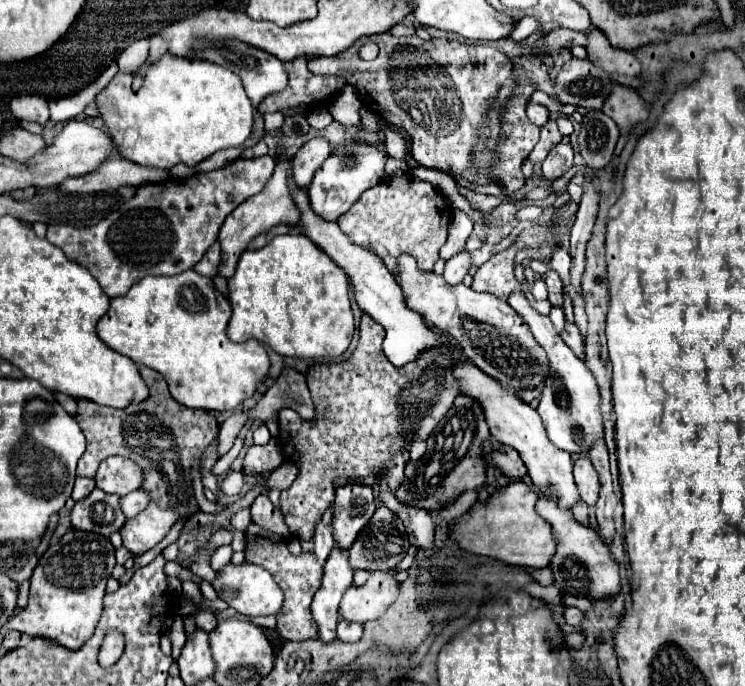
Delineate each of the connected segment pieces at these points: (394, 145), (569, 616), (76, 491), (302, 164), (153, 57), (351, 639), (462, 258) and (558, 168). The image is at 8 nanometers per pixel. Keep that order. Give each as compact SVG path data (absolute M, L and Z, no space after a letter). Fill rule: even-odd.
M384 124L384 133L387 135L385 137L385 147L387 147L387 153L389 155L397 155L399 159L407 159L407 141L403 139L403 135L395 129L391 129L388 125Z
M569 607L569 609L563 613L563 617L565 617L565 623L567 623L567 625L579 627L581 621L585 619L585 613L583 613L581 609L577 609L577 607Z
M77 477L75 479L75 487L73 487L73 499L75 501L81 501L81 499L85 499L91 491L95 489L95 481L93 479L87 479L87 477Z
M315 137L307 141L293 159L293 175L295 183L301 187L307 187L315 175L315 171L325 163L327 157L331 157L333 147L325 137Z
M159 37L151 39L151 47L149 47L149 57L147 61L157 61L159 57L163 57L167 53L167 43L161 41Z
M339 621L337 625L337 639L343 643L355 643L361 639L363 633L363 625L361 623L347 623L347 621Z
M461 251L461 253L453 255L453 257L445 263L445 273L443 273L445 281L451 283L451 285L461 283L463 277L467 275L471 263L473 263L473 257L471 257L469 251Z
M559 143L543 161L541 171L547 181L555 181L573 167L573 149L569 143Z

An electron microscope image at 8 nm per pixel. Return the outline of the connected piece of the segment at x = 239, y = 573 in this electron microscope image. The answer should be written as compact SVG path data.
M231 563L225 565L221 569L221 573L217 573L213 587L215 587L219 599L227 601L229 607L233 607L237 613L241 613L249 619L255 619L261 615L277 615L281 609L281 603L283 603L283 593L279 589L279 585L273 581L271 573L257 565L251 565L251 563L243 563L241 567L233 567Z

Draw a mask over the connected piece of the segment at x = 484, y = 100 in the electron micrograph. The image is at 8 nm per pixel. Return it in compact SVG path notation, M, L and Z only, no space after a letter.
M385 33L371 37L371 41L379 45L379 57L375 61L363 61L357 55L357 47L351 47L335 57L319 57L323 65L321 71L341 75L349 85L357 89L357 95L367 109L371 109L389 125L403 129L411 137L411 153L419 165L451 175L463 175L471 165L473 151L483 139L483 127L487 127L487 117L489 111L493 111L499 87L505 79L515 75L513 61L497 49L465 45L449 39L423 41L417 35L393 37L391 33Z

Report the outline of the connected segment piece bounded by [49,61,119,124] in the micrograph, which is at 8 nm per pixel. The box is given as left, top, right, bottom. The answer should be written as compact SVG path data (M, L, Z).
M113 61L101 75L89 84L88 87L81 90L80 93L76 93L73 97L63 97L63 99L57 99L57 101L49 101L50 120L52 122L60 123L71 120L80 113L83 113L84 109L92 102L95 101L97 94L104 89L111 79L119 71L117 61Z

